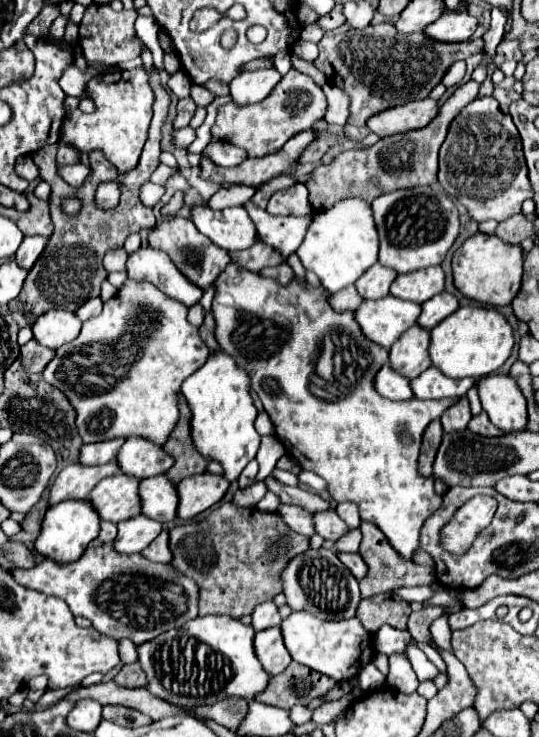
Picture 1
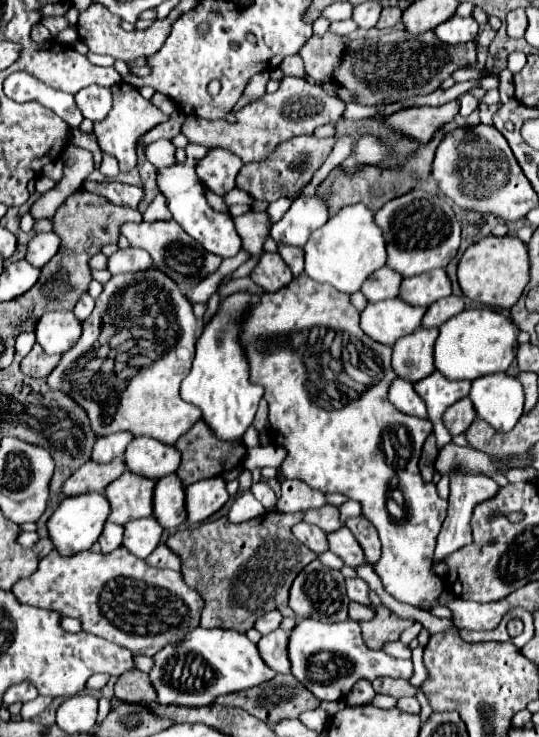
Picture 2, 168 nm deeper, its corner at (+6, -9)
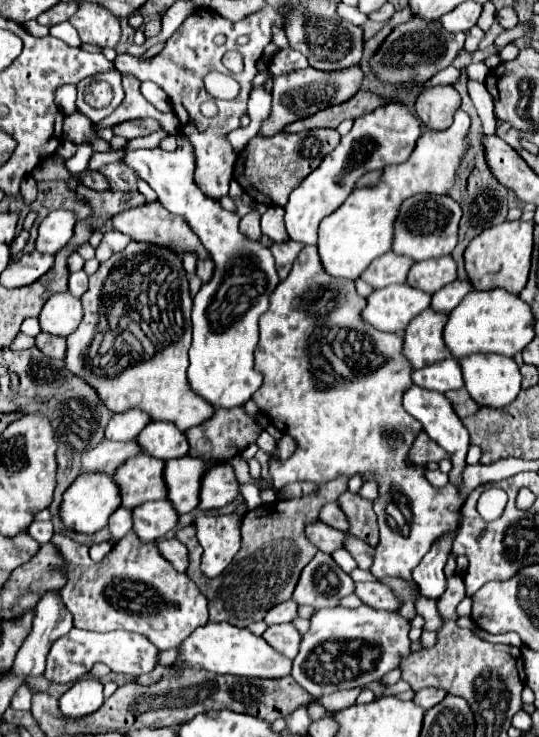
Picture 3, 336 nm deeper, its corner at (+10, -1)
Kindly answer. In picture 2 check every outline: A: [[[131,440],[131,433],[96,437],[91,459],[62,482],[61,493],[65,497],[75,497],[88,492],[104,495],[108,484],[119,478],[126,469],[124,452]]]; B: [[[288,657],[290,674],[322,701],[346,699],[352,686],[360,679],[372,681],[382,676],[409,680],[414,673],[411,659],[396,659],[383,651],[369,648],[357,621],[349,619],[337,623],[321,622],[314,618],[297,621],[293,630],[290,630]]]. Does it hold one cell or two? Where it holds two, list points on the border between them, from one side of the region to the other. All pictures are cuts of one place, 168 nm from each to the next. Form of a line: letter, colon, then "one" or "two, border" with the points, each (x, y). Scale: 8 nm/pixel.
A: two, border (123, 457), (119, 456), (104, 463), (90, 459)
B: one

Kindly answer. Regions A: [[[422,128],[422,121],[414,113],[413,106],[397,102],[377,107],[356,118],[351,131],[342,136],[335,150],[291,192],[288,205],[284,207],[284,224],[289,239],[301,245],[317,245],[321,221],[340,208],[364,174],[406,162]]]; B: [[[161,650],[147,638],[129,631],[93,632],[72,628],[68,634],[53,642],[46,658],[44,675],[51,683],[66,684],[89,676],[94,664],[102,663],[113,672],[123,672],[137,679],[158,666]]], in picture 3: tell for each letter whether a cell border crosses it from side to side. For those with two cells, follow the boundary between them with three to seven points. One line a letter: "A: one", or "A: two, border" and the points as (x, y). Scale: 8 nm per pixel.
A: one
B: one

